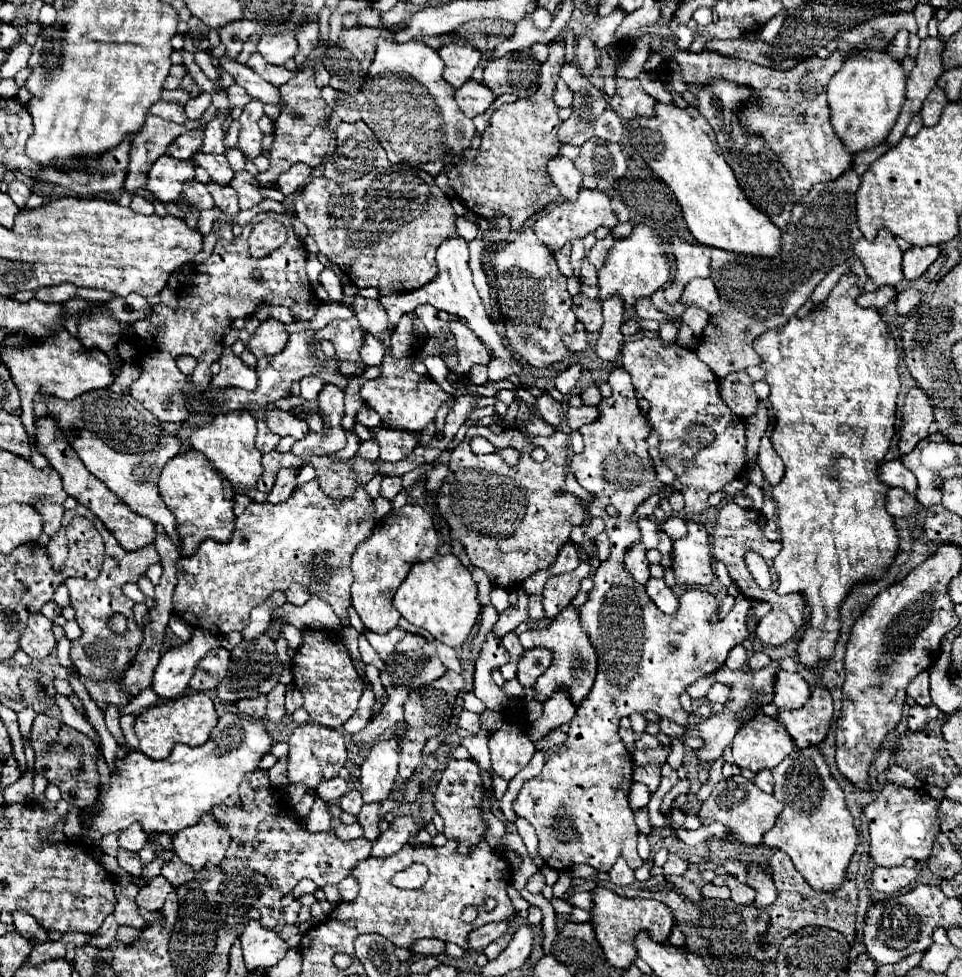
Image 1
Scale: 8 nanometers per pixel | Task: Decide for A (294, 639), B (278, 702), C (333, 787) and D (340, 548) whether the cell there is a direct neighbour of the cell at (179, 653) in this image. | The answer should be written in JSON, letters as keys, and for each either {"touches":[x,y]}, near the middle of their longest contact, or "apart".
{"A":"apart","B":"apart","C":"apart","D":{"touches":[208,631]}}

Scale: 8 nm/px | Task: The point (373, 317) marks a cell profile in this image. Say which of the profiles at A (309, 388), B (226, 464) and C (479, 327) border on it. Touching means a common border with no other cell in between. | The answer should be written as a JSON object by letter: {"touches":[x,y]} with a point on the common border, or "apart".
{"A":"apart","B":"apart","C":{"touches":[385,313]}}

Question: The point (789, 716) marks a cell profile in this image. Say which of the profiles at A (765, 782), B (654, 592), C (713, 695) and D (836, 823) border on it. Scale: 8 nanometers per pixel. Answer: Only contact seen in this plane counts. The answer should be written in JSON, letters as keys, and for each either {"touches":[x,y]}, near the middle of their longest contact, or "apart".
{"A":"apart","B":"apart","C":"apart","D":{"touches":[806,746]}}

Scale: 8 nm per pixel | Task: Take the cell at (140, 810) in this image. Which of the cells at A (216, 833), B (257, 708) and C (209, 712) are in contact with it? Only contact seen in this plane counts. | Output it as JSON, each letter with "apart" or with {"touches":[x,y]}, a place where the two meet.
{"A":{"touches":[191,825]},"B":{"touches":[249,716]},"C":{"touches":[179,743]}}

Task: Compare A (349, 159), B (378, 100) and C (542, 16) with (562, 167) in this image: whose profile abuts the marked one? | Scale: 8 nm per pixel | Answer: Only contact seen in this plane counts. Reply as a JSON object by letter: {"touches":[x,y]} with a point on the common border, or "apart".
{"A":"apart","B":"apart","C":"apart"}

